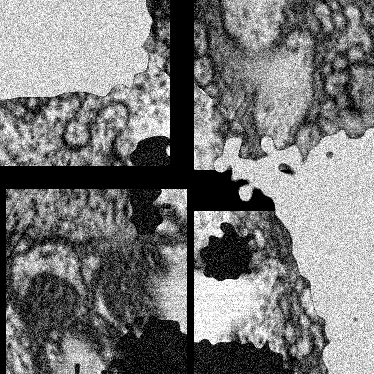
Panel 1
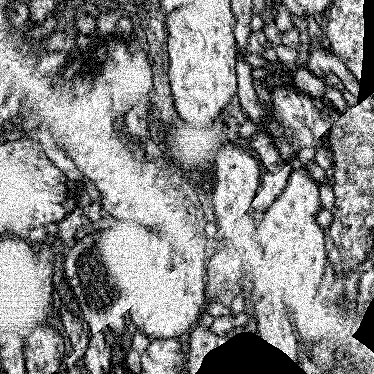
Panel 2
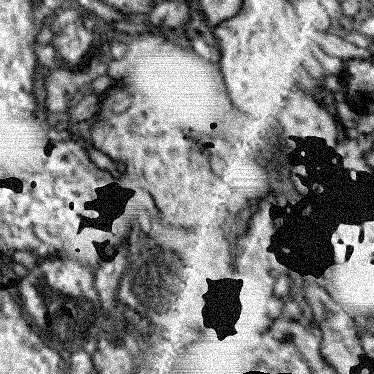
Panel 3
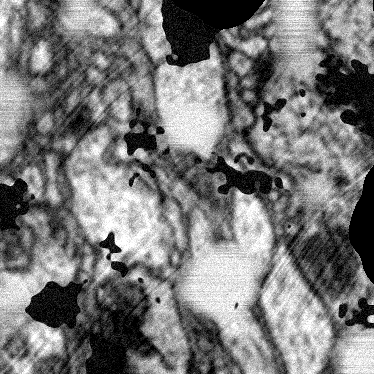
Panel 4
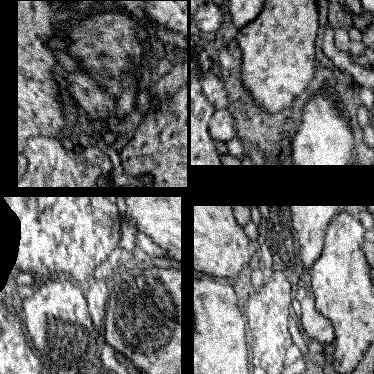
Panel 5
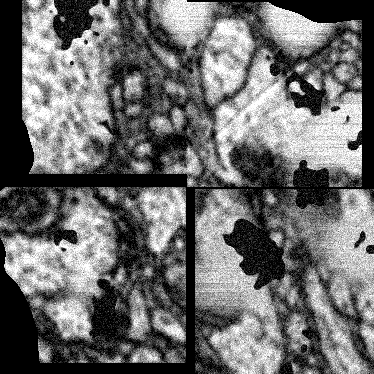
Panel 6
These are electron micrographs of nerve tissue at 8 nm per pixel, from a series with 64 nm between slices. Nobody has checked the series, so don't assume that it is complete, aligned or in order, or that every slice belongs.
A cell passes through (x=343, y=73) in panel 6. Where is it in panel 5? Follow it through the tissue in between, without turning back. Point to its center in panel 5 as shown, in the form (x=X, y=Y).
(x=342, y=39)

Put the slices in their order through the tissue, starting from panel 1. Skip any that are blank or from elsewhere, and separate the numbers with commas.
1, 5, 3, 2, 6, 4

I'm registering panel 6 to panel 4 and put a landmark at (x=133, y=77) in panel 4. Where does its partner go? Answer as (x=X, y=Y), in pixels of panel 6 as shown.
(x=191, y=132)

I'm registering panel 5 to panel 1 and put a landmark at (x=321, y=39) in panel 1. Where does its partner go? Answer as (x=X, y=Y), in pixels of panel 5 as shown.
(x=349, y=72)

